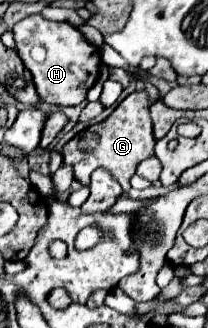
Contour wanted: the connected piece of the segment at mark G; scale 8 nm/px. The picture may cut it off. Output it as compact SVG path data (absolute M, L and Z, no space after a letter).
M131 93L129 97L125 97L115 111L101 123L87 127L85 131L81 131L79 135L75 135L71 141L67 141L63 145L63 165L71 165L75 179L89 187L89 177L95 169L103 167L107 171L113 171L113 177L119 181L119 185L123 187L123 191L129 191L129 179L135 175L135 169L141 161L153 157L155 153L155 135L153 135L153 125L149 113L151 103L147 99L147 93Z

